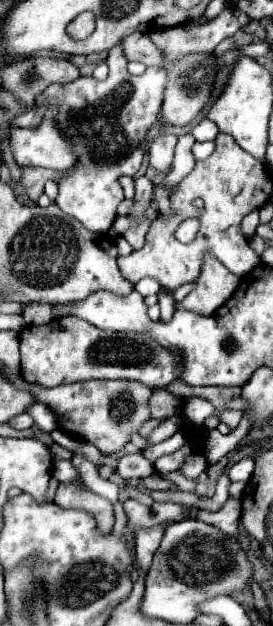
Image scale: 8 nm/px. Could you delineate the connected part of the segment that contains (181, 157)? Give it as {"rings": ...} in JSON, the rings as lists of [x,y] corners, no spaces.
{"rings":[[[183,134],[179,136],[177,140],[177,146],[175,146],[175,160],[173,160],[173,166],[171,166],[171,172],[165,176],[165,184],[169,188],[169,192],[175,188],[175,184],[193,168],[195,160],[193,160],[193,154],[191,154],[191,146],[195,144],[195,138],[191,134]]]}

